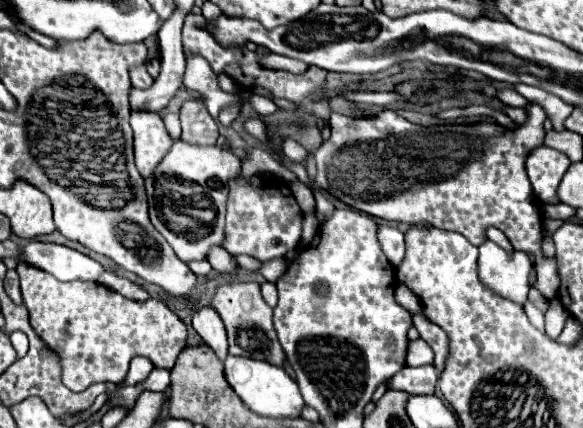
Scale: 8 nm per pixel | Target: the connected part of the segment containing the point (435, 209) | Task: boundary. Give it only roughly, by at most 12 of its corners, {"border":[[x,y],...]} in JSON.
{"border":[[330,114],[316,186],[354,210],[536,256],[554,298],[526,122]]}

